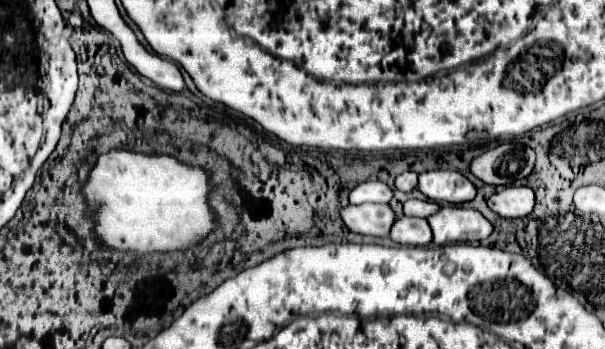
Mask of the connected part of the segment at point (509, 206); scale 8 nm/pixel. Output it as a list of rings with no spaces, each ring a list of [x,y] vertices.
[[[503,187],[487,199],[487,205],[505,219],[525,217],[533,211],[535,193],[529,187]]]

